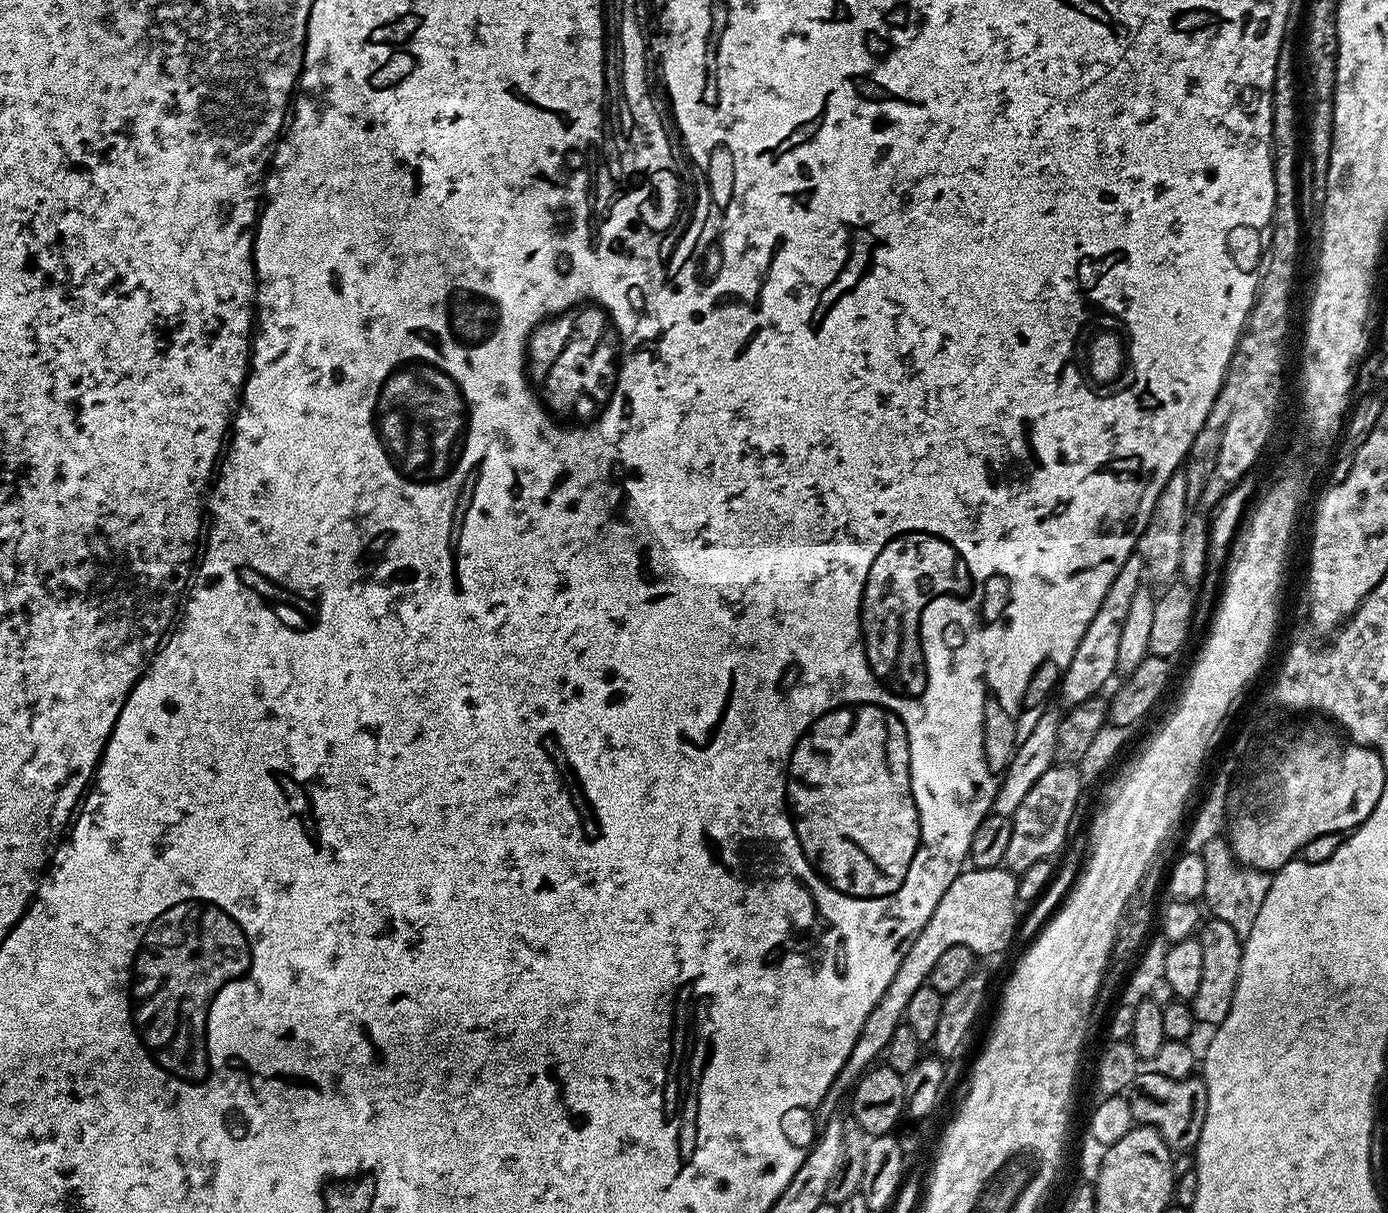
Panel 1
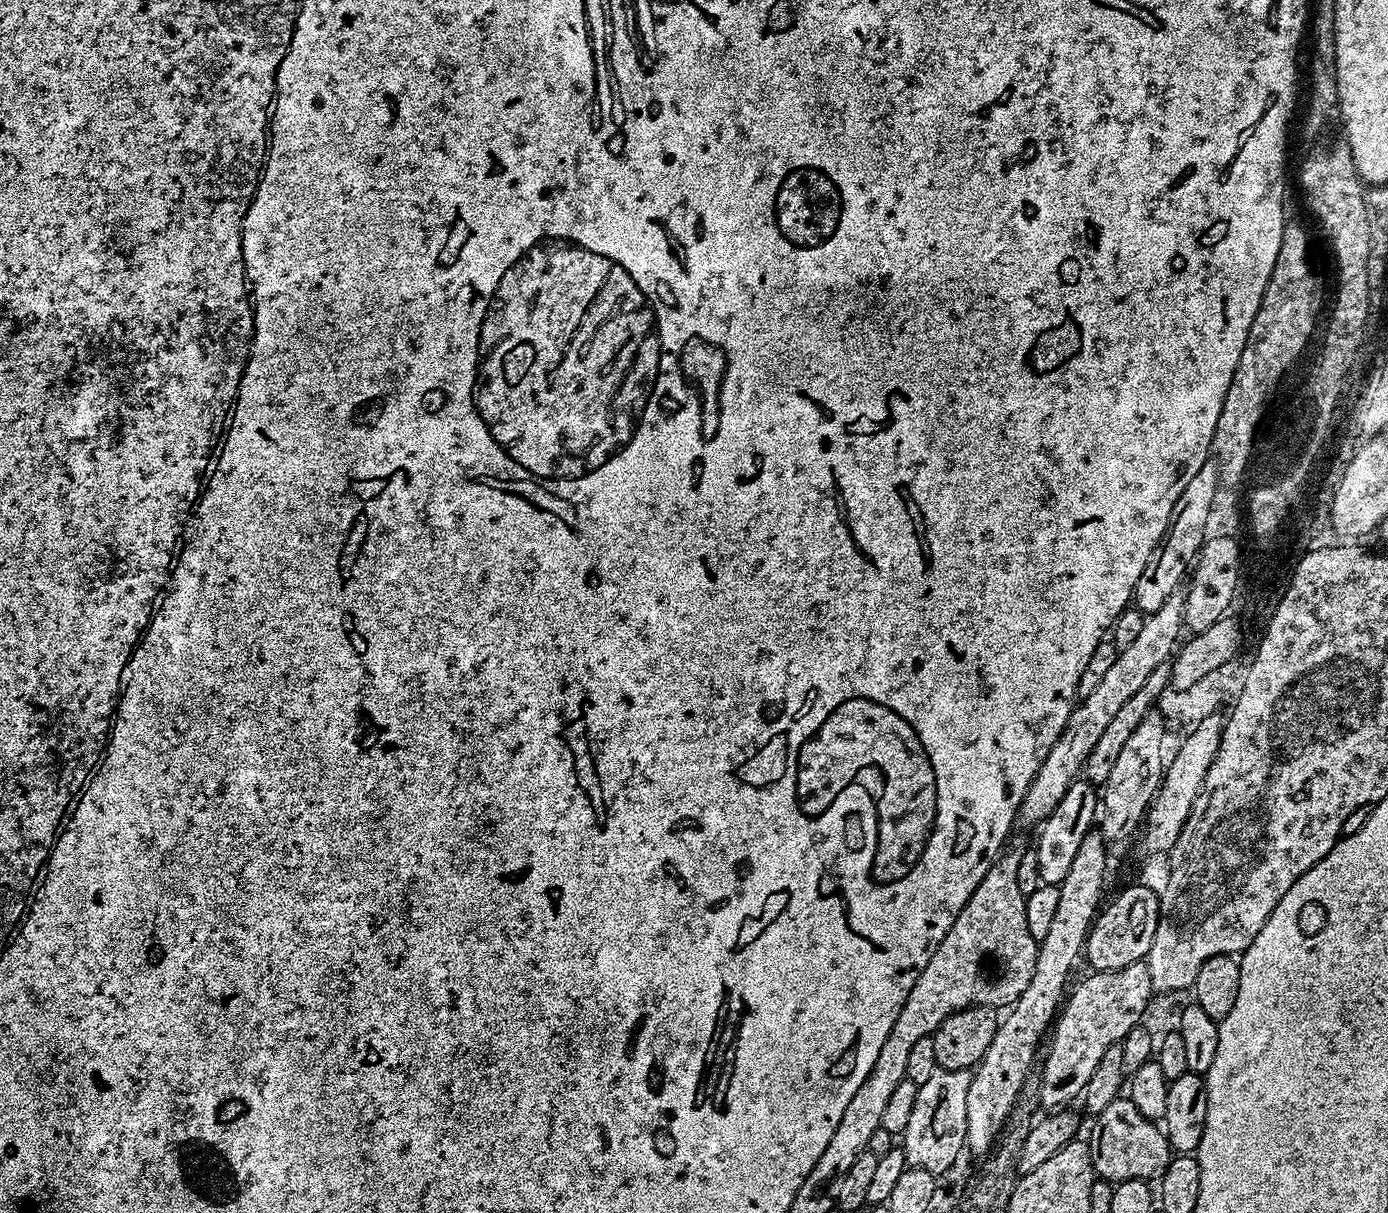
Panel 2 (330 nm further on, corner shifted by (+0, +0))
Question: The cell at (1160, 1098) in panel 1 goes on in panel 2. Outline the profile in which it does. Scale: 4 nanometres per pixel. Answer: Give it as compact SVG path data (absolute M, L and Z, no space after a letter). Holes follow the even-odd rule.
M1121 1098L1110 1102L1106 1110L1102 1110L1095 1117L1096 1125L1092 1128L1092 1170L1101 1180L1108 1180L1114 1186L1127 1180L1155 1181L1166 1170L1166 1166L1174 1155L1171 1146L1168 1145L1168 1134L1157 1121L1146 1118L1138 1106L1127 1098Z

